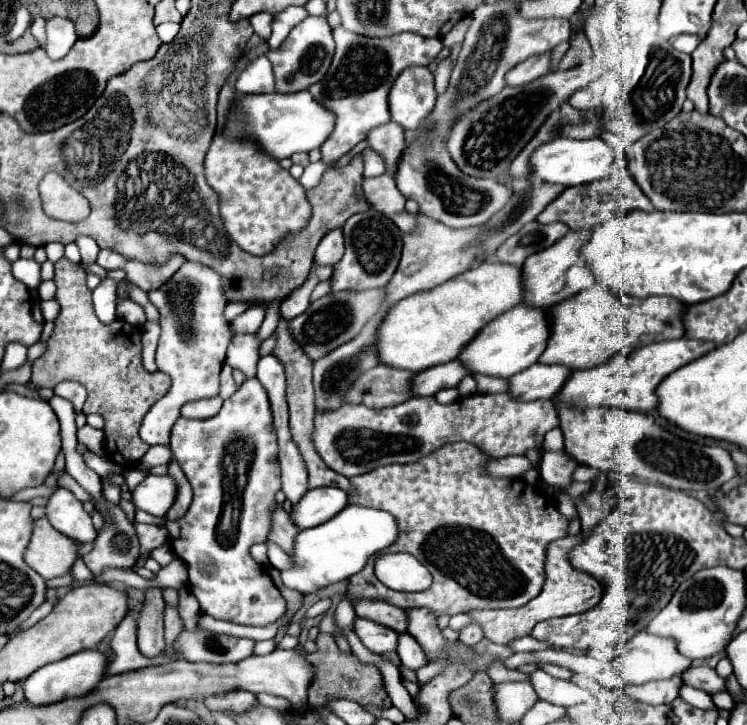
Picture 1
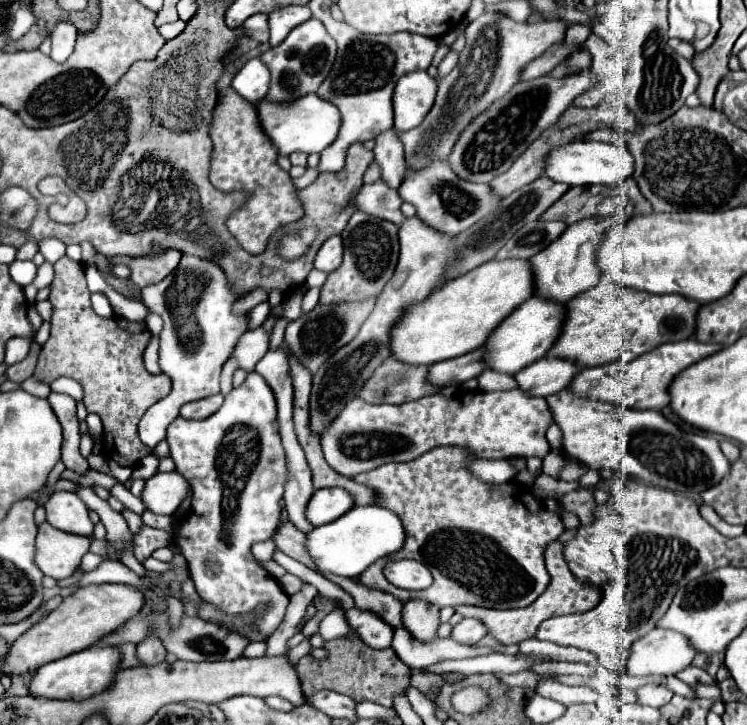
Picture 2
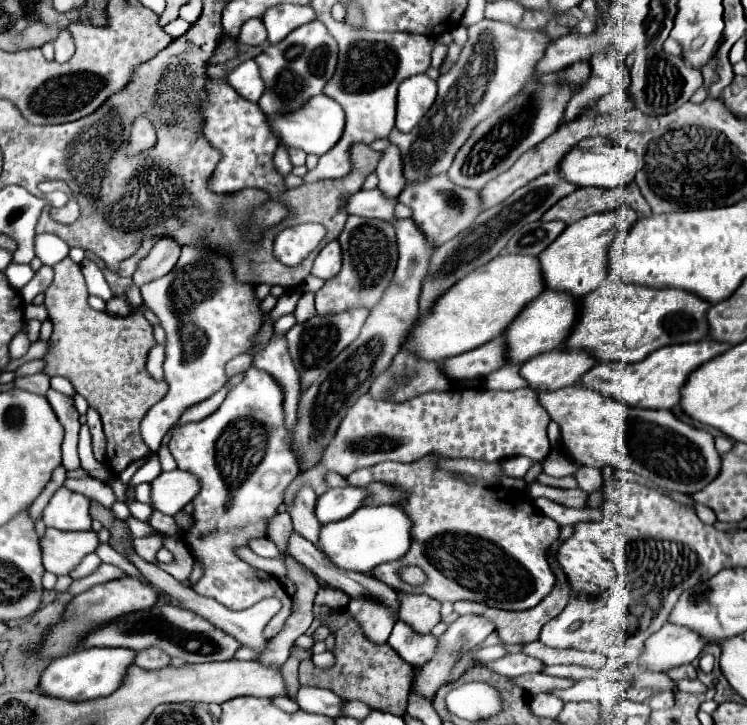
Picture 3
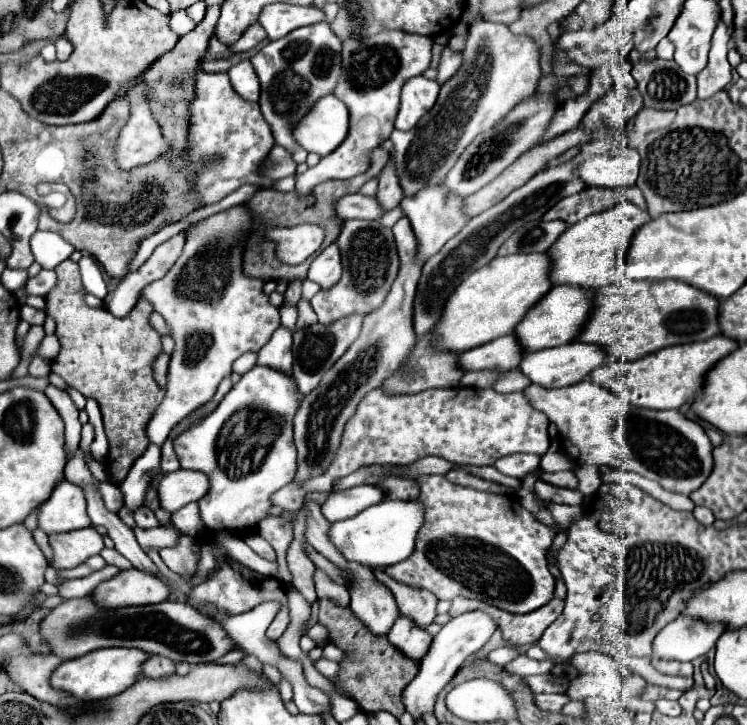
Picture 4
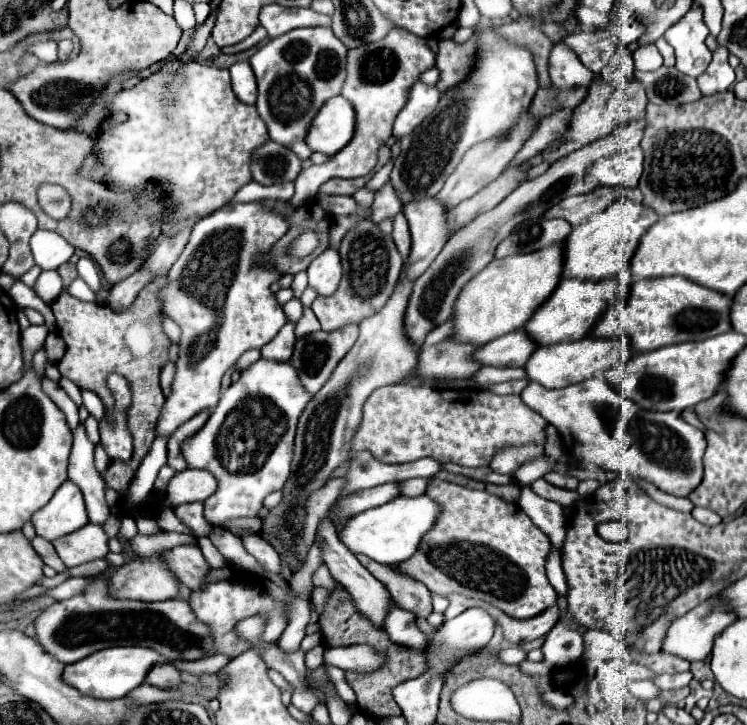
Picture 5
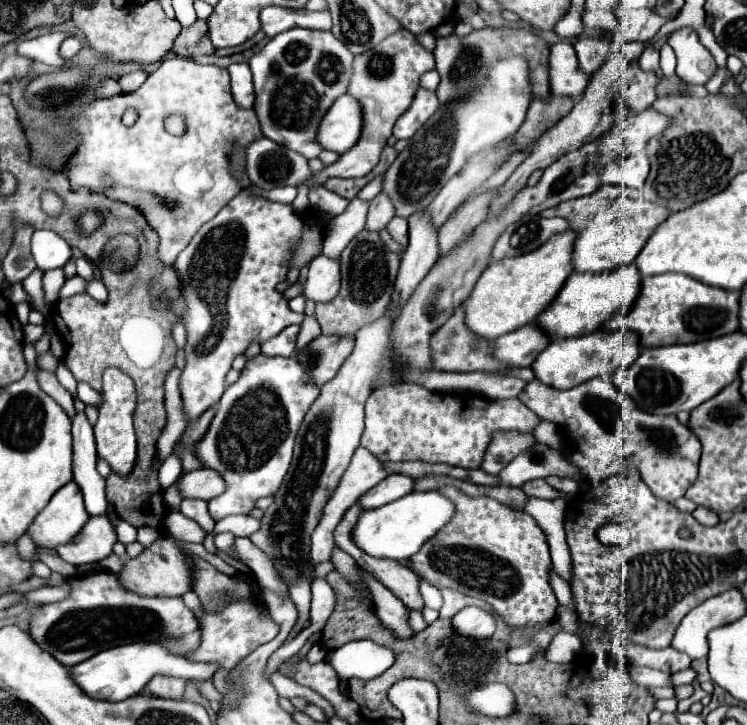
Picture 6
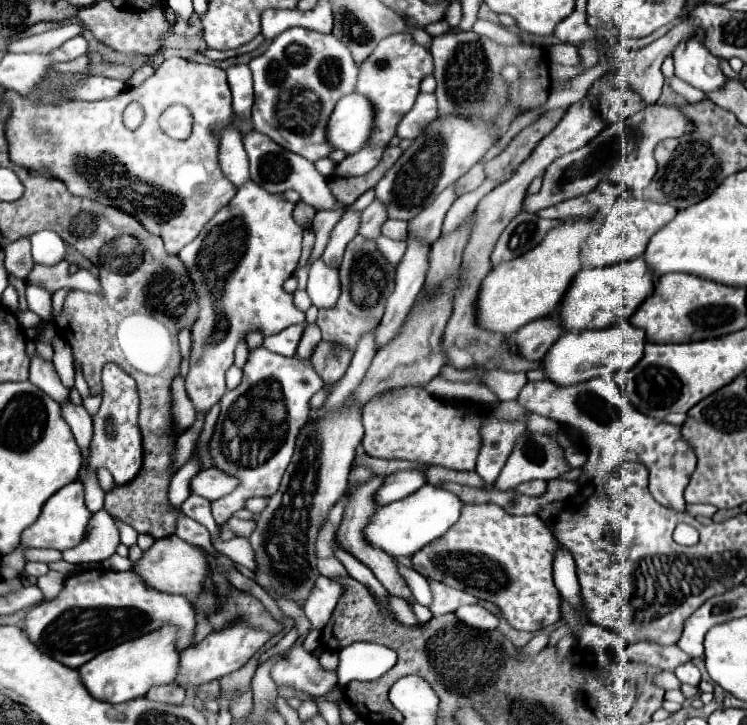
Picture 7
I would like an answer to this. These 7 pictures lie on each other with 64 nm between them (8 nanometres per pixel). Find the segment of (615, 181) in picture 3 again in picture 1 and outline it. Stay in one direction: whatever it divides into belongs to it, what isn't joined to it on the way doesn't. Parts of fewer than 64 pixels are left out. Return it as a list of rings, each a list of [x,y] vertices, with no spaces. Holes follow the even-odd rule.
[[[560,136],[540,146],[530,158],[530,168],[534,178],[540,178],[552,184],[562,184],[562,186],[578,186],[578,184],[590,184],[590,182],[602,180],[602,172],[606,172],[608,174],[606,178],[610,178],[616,168],[624,168],[624,166],[626,166],[626,158],[618,158],[618,152],[600,138],[572,140],[572,138]]]

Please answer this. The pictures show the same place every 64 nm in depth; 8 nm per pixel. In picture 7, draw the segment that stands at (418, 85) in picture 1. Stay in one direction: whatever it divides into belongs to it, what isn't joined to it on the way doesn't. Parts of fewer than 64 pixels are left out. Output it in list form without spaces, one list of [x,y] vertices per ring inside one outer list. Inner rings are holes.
[[[420,92],[418,98],[416,98],[414,108],[398,124],[398,132],[396,134],[400,138],[418,138],[420,132],[432,120],[436,120],[436,116],[438,116],[438,112],[436,112],[436,96]]]

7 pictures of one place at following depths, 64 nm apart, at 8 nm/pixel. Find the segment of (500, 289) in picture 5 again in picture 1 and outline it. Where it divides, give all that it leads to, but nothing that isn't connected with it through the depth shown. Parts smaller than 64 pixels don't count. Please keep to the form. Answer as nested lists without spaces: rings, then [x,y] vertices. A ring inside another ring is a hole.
[[[482,262],[446,284],[400,300],[378,328],[380,362],[422,372],[424,368],[456,360],[464,346],[496,316],[518,306],[524,298],[522,268],[514,264]]]

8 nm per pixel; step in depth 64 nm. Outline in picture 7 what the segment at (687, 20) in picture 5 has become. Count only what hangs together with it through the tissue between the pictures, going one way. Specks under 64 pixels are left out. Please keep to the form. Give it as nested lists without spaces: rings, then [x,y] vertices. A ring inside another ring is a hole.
[[[694,40],[678,44],[672,58],[674,58],[674,74],[698,90],[704,92],[722,90],[728,80],[720,70],[720,60],[714,58],[706,48],[702,48],[702,44]]]

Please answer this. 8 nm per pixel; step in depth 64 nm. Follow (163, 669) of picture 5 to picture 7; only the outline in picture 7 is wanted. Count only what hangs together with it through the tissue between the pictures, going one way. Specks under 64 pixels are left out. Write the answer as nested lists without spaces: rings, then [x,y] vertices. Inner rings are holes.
[[[166,684],[162,688],[152,688],[152,692],[148,692],[148,698],[154,702],[164,702],[164,704],[182,704],[184,690],[178,684]]]

